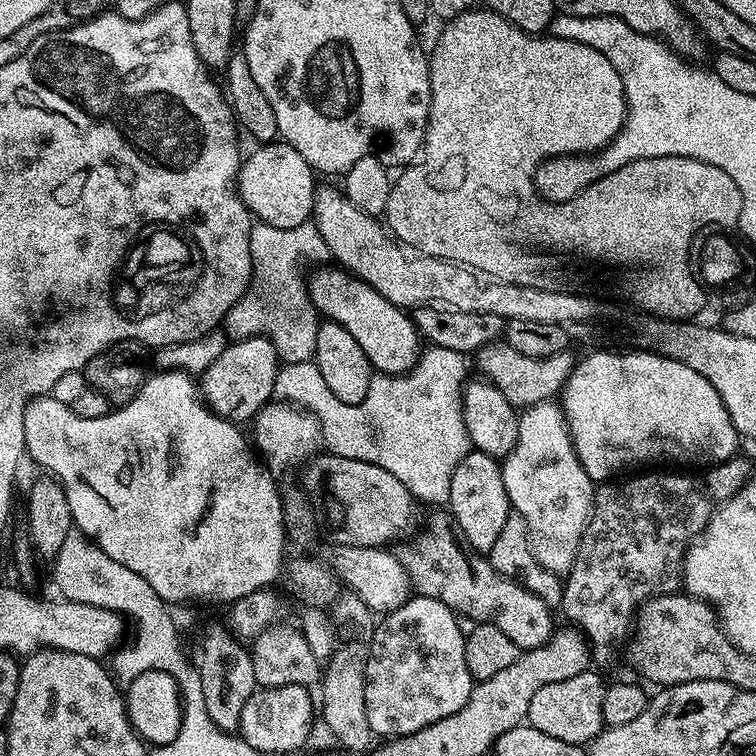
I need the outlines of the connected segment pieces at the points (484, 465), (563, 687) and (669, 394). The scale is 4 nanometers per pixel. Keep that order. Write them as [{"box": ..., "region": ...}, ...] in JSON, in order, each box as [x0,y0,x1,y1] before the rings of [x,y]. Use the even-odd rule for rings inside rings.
[{"box":[447,450,510,554],"region":[[[469,450],[462,462],[458,462],[454,478],[450,478],[447,507],[467,547],[473,553],[487,554],[498,539],[498,533],[502,531],[510,511],[501,461],[495,456],[487,456],[485,452]]]},{"box":[527,670,606,746],"region":[[[585,670],[574,674],[574,678],[566,678],[562,682],[550,682],[550,686],[542,686],[542,690],[538,690],[538,694],[534,694],[534,698],[530,698],[527,723],[532,724],[534,730],[542,730],[542,734],[551,734],[552,737],[558,738],[562,742],[570,742],[581,746],[591,742],[605,727],[602,718],[602,698],[606,687],[606,680],[592,671]]]},{"box":[558,350,738,482],"region":[[[592,350],[589,356],[581,355],[572,367],[570,378],[564,383],[562,391],[558,396],[558,403],[564,410],[564,420],[568,424],[568,433],[572,439],[574,450],[578,454],[580,464],[586,470],[586,474],[594,482],[608,482],[629,470],[648,466],[651,460],[657,460],[660,466],[715,466],[724,463],[731,456],[737,455],[736,440],[738,433],[734,422],[730,422],[730,414],[726,414],[726,406],[722,406],[722,398],[718,398],[718,390],[698,374],[698,370],[690,370],[682,362],[674,358],[666,358],[657,352],[646,352],[643,350]]]}]

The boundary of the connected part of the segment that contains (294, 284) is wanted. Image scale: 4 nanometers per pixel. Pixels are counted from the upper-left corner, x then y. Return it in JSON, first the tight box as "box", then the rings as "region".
{"box":[222,221,329,364],"region":[[[315,221],[290,228],[253,223],[250,232],[251,282],[242,298],[224,316],[222,330],[229,341],[267,336],[285,364],[312,360],[317,350],[320,315],[302,276],[302,260],[325,263],[329,247]]]}

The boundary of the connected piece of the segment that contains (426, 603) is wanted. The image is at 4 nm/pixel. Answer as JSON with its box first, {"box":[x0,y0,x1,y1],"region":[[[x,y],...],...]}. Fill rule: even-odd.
{"box":[364,595,474,738],"region":[[[413,595],[398,610],[387,613],[384,620],[371,629],[368,641],[368,657],[364,663],[364,697],[366,698],[366,718],[373,733],[380,738],[408,736],[422,730],[466,706],[474,681],[466,666],[464,653],[465,629],[460,629],[461,621],[446,602],[429,596]]]}

